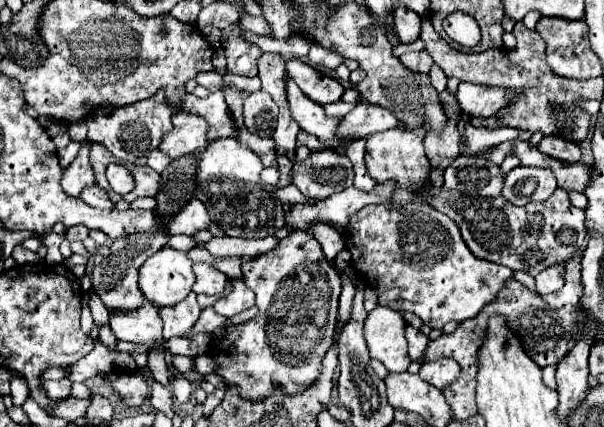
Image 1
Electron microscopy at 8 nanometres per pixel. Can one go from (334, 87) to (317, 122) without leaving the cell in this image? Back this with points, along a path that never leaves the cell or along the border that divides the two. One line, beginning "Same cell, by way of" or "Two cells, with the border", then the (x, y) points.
Two cells, with the border (286, 74), (290, 74), (295, 80), (296, 86), (299, 86), (300, 92), (303, 92), (304, 96), (308, 97), (308, 100), (324, 106)

